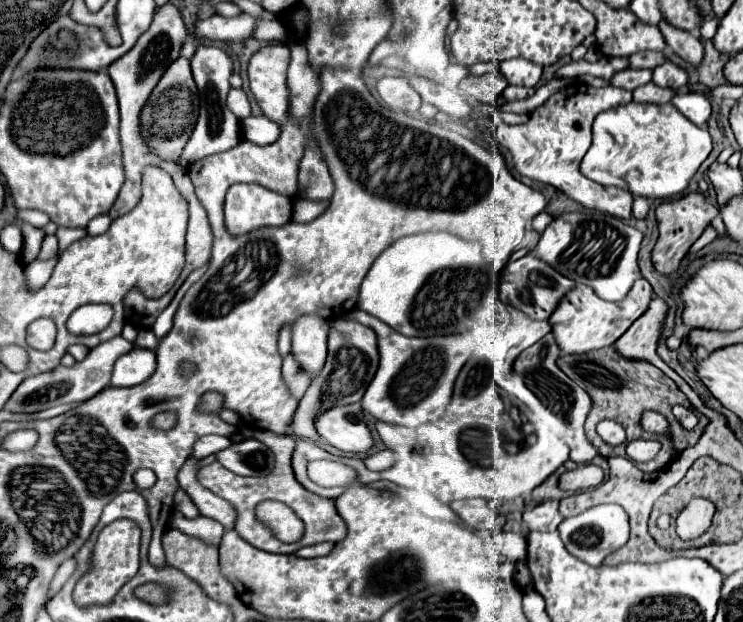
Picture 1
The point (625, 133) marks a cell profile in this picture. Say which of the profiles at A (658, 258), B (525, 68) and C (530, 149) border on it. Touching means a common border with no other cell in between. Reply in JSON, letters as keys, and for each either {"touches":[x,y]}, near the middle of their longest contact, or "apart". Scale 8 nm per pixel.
{"A":{"touches":[670,198]},"B":"apart","C":{"touches":[590,146]}}

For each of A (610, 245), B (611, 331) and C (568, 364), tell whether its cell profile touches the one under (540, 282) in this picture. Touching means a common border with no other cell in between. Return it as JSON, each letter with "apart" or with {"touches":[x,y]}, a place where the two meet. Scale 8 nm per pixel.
{"A":{"touches":[553,267]},"B":{"touches":[560,300]},"C":"apart"}

